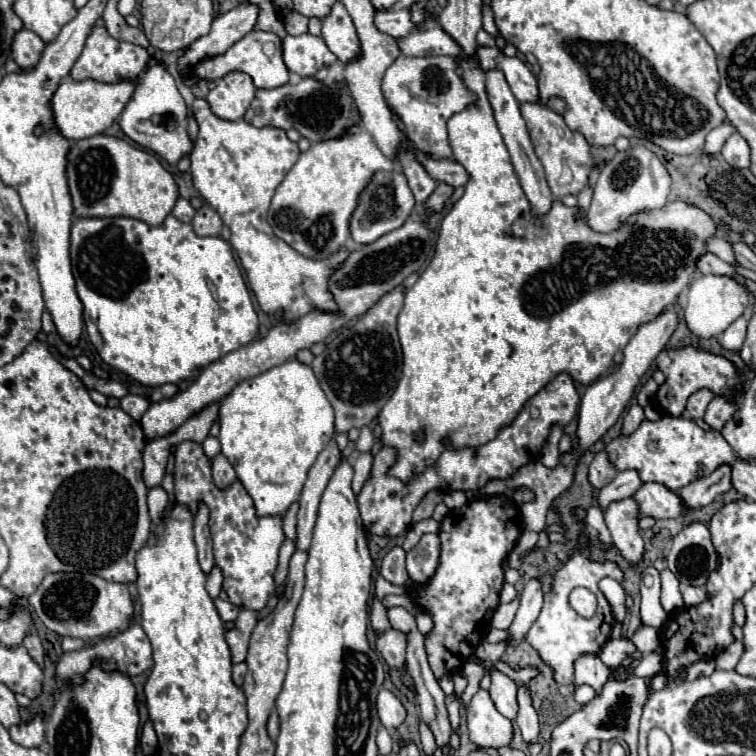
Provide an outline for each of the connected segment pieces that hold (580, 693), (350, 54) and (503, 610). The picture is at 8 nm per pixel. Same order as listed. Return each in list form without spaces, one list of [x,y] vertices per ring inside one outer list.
[[[583,684],[583,686],[577,686],[577,690],[575,690],[575,700],[577,700],[577,704],[583,706],[583,704],[591,702],[591,700],[595,698],[595,694],[597,694],[597,692],[595,692],[591,686],[585,686],[585,684]]]
[[[337,2],[333,6],[331,14],[323,20],[323,34],[321,36],[323,36],[323,42],[329,46],[329,50],[345,66],[349,62],[353,62],[353,58],[361,56],[361,42],[357,38],[357,30],[355,30],[351,16],[347,14],[347,10],[341,2]]]
[[[519,596],[515,600],[511,600],[509,604],[499,604],[495,614],[493,614],[493,620],[491,620],[491,626],[493,628],[499,628],[499,630],[507,630],[515,618],[515,612],[519,608]]]

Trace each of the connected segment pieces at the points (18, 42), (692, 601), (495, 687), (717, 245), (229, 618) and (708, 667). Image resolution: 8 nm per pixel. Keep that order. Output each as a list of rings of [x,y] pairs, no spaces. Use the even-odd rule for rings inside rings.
[[[23,28],[13,36],[11,58],[17,62],[19,68],[31,68],[37,64],[43,48],[45,48],[45,42],[35,32]]]
[[[687,586],[687,588],[683,588],[681,594],[683,594],[685,606],[695,606],[707,598],[707,590],[699,588],[699,586]]]
[[[491,670],[491,700],[495,702],[497,710],[507,716],[509,720],[517,718],[517,684],[509,676]]]
[[[721,236],[709,238],[709,250],[711,250],[715,256],[719,256],[721,260],[725,260],[725,262],[735,262],[731,246],[729,246]]]
[[[215,598],[213,602],[215,602],[217,612],[219,612],[219,616],[221,616],[221,620],[223,620],[225,624],[235,622],[235,618],[237,618],[237,614],[239,614],[239,608],[237,608],[237,606],[233,606],[231,602],[225,602],[225,600],[221,600],[221,598]]]
[[[699,660],[689,666],[687,670],[687,680],[695,680],[699,676],[709,676],[715,672],[715,662],[713,660]]]

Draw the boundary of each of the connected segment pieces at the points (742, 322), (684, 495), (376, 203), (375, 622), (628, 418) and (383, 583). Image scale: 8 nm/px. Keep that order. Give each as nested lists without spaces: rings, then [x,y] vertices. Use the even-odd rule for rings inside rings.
[[[741,316],[723,332],[721,344],[727,350],[741,350],[743,342],[745,342],[745,336],[747,336],[747,320]]]
[[[721,466],[713,474],[703,476],[689,486],[683,486],[679,490],[679,496],[683,500],[683,506],[687,510],[697,510],[715,500],[715,496],[725,494],[729,490],[729,480],[731,480],[731,468]]]
[[[379,170],[367,182],[367,186],[361,192],[361,198],[357,202],[357,208],[349,218],[351,238],[357,244],[371,244],[377,238],[385,236],[387,232],[401,228],[405,224],[405,220],[409,218],[409,214],[413,212],[413,208],[415,208],[415,198],[413,198],[409,186],[407,186],[405,174],[399,172],[399,170],[391,170],[391,172]]]
[[[375,600],[371,606],[371,626],[373,626],[375,634],[383,634],[385,630],[391,628],[389,618],[387,618],[387,610],[379,600]]]
[[[633,404],[633,406],[625,412],[625,418],[623,418],[623,434],[631,434],[631,432],[641,424],[643,418],[645,418],[643,408],[641,408],[639,404]]]
[[[378,576],[374,582],[375,596],[382,600],[385,595],[396,594],[402,595],[407,592],[405,586],[393,585],[387,582],[382,576]]]

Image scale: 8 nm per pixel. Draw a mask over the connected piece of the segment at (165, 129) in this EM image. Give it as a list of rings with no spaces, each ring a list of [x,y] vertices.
[[[149,58],[145,74],[139,78],[139,86],[119,118],[119,126],[125,136],[165,158],[169,164],[179,162],[181,156],[191,152],[193,142],[187,136],[187,104],[177,90],[175,78],[167,72],[167,66],[161,60]]]

